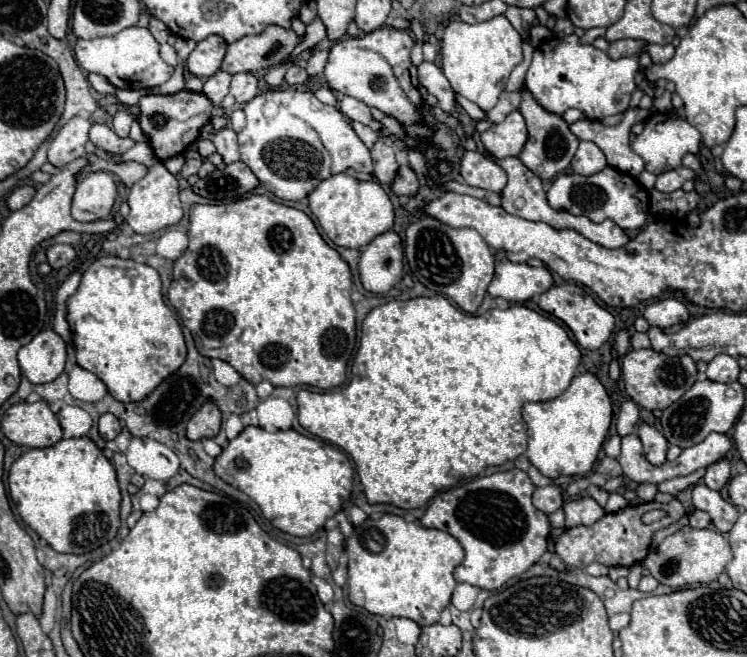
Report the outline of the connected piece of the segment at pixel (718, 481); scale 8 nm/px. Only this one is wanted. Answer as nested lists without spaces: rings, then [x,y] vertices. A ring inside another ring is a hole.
[[[726,459],[708,465],[706,475],[704,475],[706,487],[710,487],[714,491],[720,491],[728,481],[730,481],[730,463]]]

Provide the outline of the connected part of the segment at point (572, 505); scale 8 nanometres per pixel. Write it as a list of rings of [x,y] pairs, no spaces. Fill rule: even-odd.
[[[582,497],[576,501],[570,501],[564,505],[566,511],[566,529],[578,527],[578,525],[594,525],[598,519],[604,517],[602,507],[592,497]]]

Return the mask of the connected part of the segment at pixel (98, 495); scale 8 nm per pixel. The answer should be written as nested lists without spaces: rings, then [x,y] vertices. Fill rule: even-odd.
[[[88,437],[62,439],[52,447],[28,449],[12,463],[8,489],[22,521],[58,553],[90,553],[118,533],[122,495],[116,471]]]

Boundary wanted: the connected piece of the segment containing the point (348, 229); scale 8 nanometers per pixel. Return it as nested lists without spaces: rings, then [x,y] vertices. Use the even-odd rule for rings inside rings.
[[[346,173],[324,179],[308,195],[308,205],[328,239],[340,247],[360,249],[374,237],[390,231],[394,225],[394,207],[382,185],[378,181],[358,181],[356,177],[350,177]]]

